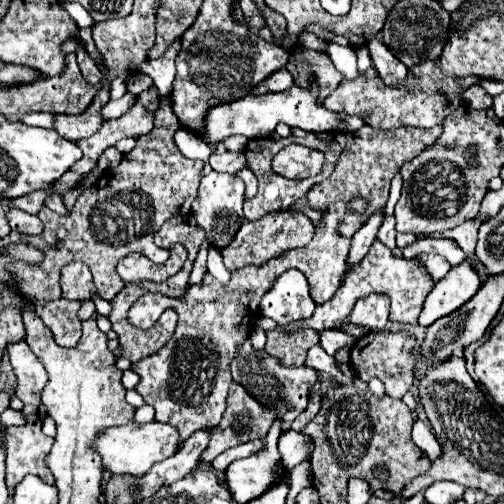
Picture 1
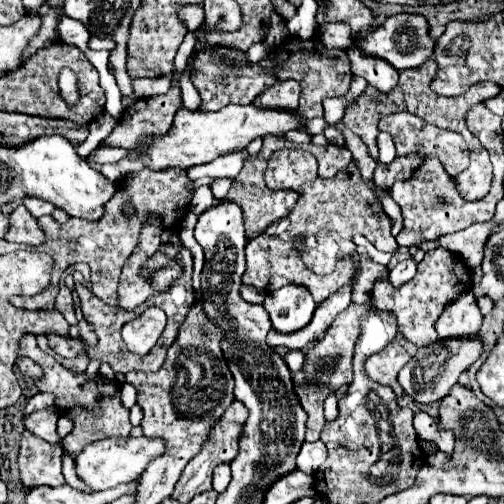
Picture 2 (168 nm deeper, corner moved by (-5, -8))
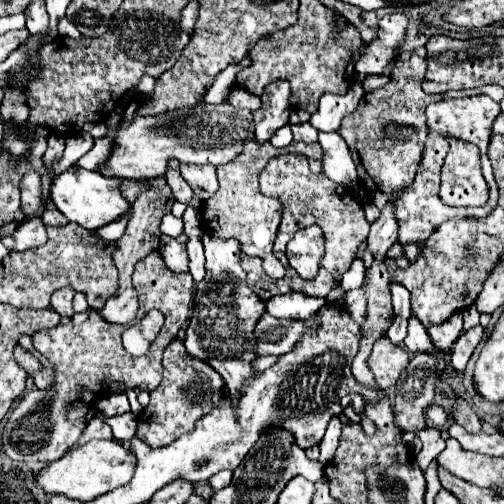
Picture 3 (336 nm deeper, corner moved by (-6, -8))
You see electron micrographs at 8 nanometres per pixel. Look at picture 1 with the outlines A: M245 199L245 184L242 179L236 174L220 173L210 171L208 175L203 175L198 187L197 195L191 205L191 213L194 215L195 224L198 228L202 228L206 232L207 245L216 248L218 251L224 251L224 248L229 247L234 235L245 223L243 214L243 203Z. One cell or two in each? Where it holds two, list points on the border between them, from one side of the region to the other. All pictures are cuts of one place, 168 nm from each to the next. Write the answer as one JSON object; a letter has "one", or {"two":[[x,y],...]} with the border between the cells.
{"A":"one"}

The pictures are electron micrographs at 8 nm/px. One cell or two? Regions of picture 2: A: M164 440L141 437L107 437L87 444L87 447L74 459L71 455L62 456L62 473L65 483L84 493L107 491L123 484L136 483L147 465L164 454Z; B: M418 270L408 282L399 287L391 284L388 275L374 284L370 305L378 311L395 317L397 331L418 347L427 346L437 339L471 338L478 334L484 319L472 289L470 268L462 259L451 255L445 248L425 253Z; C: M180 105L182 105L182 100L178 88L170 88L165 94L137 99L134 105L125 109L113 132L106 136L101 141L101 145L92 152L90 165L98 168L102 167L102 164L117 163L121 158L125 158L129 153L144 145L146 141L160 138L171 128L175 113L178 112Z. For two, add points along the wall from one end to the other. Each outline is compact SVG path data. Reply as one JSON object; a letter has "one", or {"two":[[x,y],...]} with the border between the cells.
{"A":{"two":[[74,459],[73,464],[76,475],[94,490]]},"B":{"two":[[471,289],[466,289],[458,294],[443,307],[433,325],[439,338]]},"C":{"two":[[101,144],[122,147],[129,152]]}}

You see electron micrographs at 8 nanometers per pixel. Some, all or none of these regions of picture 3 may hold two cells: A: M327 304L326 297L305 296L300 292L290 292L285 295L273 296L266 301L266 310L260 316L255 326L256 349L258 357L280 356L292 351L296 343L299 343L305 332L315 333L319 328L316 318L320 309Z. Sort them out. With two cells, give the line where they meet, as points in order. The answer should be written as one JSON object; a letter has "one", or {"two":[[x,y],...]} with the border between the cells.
{"A":{"two":[[264,311],[276,317],[302,320],[308,319],[313,315],[315,316]]}}

